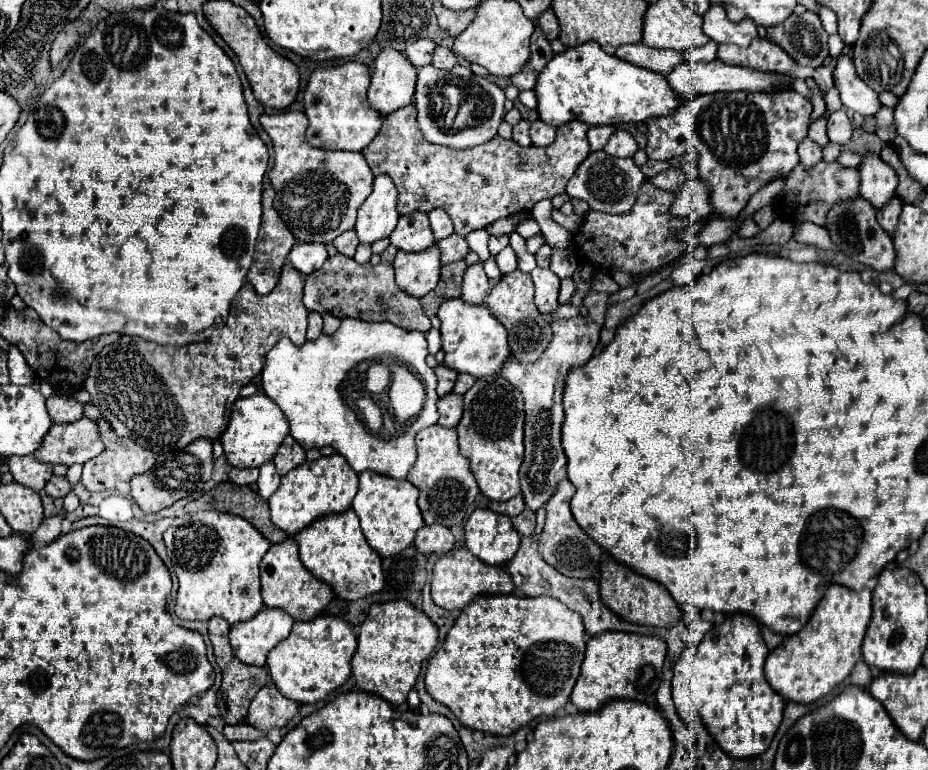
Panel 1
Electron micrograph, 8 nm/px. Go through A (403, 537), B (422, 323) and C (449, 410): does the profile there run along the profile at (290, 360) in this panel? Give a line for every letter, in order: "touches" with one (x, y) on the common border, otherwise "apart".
A: touches (382, 474)
B: touches (387, 321)
C: touches (437, 410)

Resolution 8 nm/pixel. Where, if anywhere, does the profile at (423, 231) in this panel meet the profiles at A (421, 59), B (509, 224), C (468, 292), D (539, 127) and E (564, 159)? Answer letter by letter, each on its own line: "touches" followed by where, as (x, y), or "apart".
A: apart
B: apart
C: apart
D: apart
E: touches (414, 211)

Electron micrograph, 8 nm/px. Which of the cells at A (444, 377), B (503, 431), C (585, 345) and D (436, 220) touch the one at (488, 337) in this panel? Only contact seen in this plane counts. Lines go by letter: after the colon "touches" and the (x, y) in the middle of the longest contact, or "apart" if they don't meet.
A: touches (451, 367)
B: touches (487, 375)
C: touches (503, 362)
D: apart

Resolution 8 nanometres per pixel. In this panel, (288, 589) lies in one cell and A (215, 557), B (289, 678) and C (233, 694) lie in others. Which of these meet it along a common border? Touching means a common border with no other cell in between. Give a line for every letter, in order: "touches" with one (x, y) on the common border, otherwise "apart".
A: touches (260, 577)
B: touches (309, 619)
C: apart

